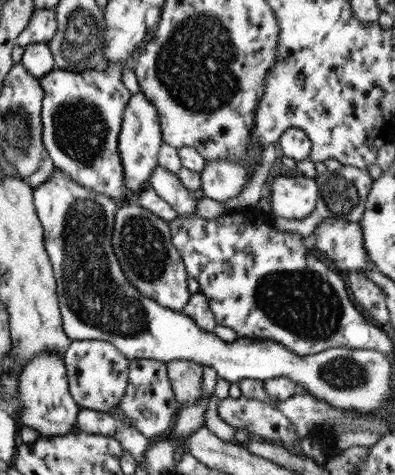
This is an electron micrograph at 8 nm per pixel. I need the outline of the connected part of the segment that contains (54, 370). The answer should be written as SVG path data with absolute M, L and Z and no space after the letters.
M46 351L26 363L19 374L18 390L23 404L19 420L22 427L37 430L40 439L64 436L71 432L72 424L77 422L79 406L69 391L67 368L60 355Z

